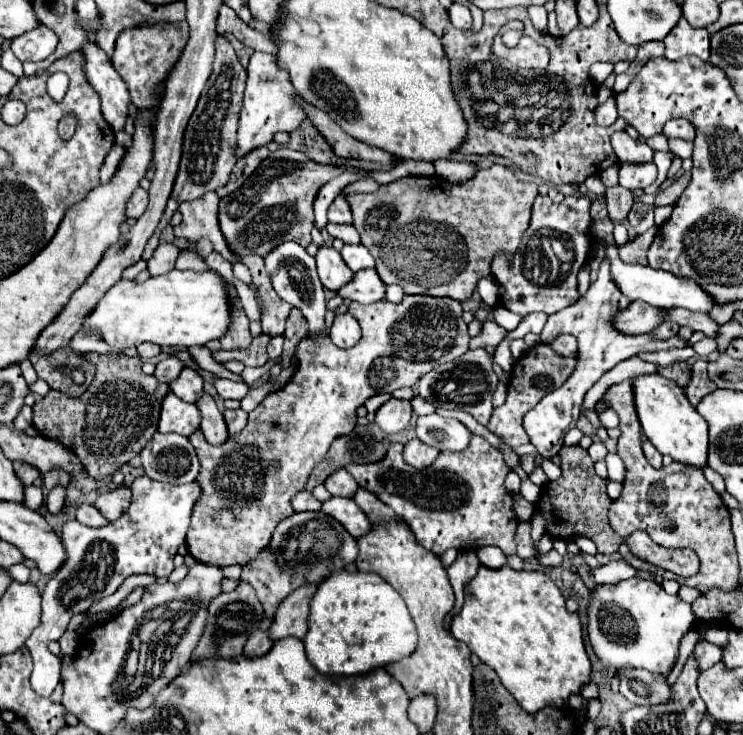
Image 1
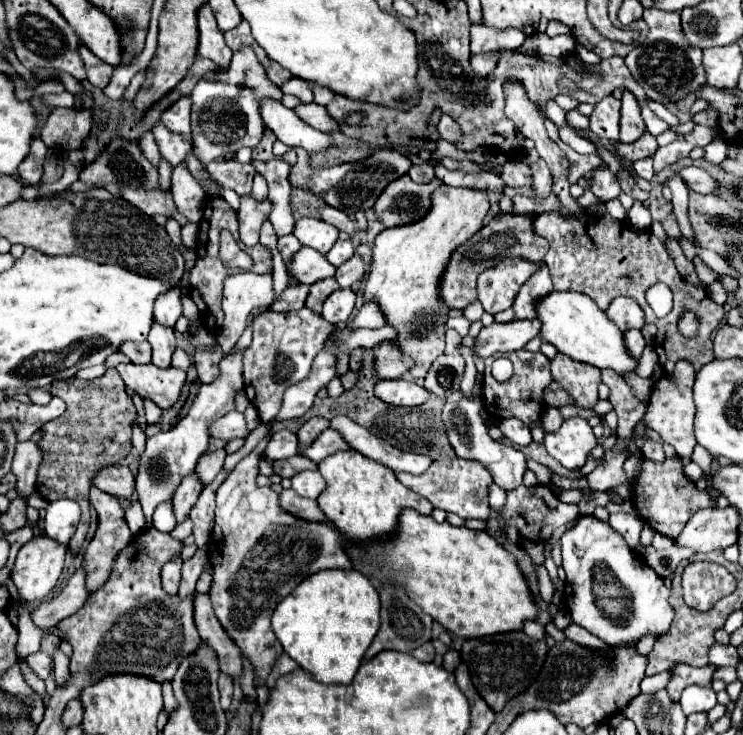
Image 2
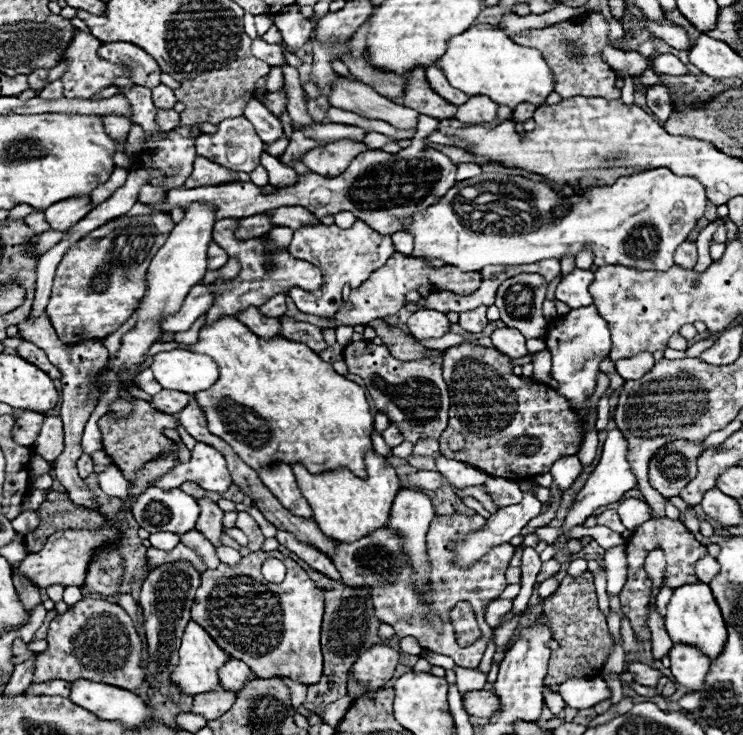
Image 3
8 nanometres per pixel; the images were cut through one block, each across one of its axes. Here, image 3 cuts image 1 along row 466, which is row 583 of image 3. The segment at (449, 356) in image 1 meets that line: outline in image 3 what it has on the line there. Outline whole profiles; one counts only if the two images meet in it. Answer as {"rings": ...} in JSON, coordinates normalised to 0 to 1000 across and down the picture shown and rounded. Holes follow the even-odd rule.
{"rings":[[[339,751],[328,756],[318,770],[299,767],[288,776],[269,781],[269,800],[264,805],[258,841],[269,849],[283,868],[318,898],[331,901],[347,922],[393,922],[401,931],[425,931],[435,916],[435,890],[431,887],[431,849],[436,837],[433,803],[423,797],[415,781],[380,751]],[[358,759],[374,759],[385,767],[385,786],[377,795],[358,792],[350,781],[350,770]]]}

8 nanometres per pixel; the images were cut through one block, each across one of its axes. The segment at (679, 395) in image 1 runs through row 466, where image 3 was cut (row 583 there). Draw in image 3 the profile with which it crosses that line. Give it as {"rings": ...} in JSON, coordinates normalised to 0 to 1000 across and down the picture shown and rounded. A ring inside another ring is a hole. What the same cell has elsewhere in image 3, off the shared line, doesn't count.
{"rings":[[[948,792],[915,797],[904,805],[899,835],[896,835],[896,860],[907,876],[926,876],[942,882],[958,901],[972,890],[977,879],[977,846],[969,835],[969,827],[956,805],[956,797]]]}

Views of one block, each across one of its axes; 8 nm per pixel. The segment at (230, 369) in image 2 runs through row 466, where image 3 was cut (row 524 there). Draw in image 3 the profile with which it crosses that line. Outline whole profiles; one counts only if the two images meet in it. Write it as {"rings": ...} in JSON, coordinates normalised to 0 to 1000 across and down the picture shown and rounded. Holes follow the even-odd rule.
{"rings":[[[199,664],[191,669],[178,688],[180,707],[188,718],[205,724],[234,724],[248,727],[261,718],[264,705],[269,699],[269,688],[242,664],[218,667]]]}

